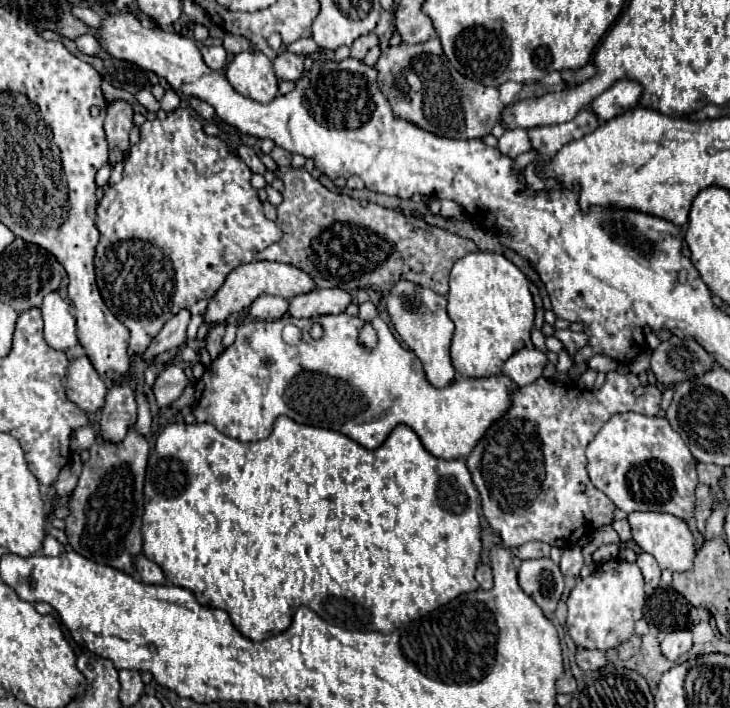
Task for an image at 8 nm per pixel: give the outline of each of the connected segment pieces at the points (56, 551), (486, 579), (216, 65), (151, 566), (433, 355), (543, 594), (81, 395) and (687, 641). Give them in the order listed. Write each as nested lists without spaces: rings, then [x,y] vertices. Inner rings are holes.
[[[46,535],[43,544],[43,551],[47,556],[58,556],[65,551],[65,548],[54,537]]]
[[[479,565],[477,573],[475,573],[477,583],[481,585],[481,589],[491,589],[493,587],[493,577],[491,577],[491,567],[489,565]]]
[[[213,45],[213,47],[201,47],[201,53],[203,53],[205,63],[207,63],[211,69],[215,69],[215,71],[223,69],[225,59],[227,59],[227,53],[225,53],[225,49],[223,49],[221,45]]]
[[[137,555],[137,557],[133,559],[133,563],[135,563],[135,571],[137,571],[137,575],[141,577],[141,581],[153,583],[153,585],[165,583],[165,575],[163,575],[161,567],[159,567],[157,563],[149,561],[145,555]]]
[[[401,279],[393,285],[393,289],[387,295],[387,313],[389,313],[391,323],[393,323],[395,331],[399,333],[399,337],[421,359],[429,385],[443,389],[443,387],[455,383],[457,371],[449,357],[453,321],[447,313],[447,297],[435,293],[429,287],[421,287],[411,281]]]
[[[549,557],[531,559],[519,567],[519,585],[545,615],[551,615],[563,593],[563,575]]]
[[[85,355],[71,359],[63,385],[67,387],[67,397],[83,411],[95,413],[103,407],[107,387]]]
[[[679,629],[665,635],[665,639],[661,641],[661,651],[665,653],[665,657],[669,657],[669,661],[677,661],[683,653],[691,649],[691,645],[693,645],[691,631]]]

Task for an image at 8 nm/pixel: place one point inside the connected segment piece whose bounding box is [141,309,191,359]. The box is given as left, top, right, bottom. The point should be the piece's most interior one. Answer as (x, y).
(172, 335)

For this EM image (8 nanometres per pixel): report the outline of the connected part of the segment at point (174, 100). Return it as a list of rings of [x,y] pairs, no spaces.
[[[167,89],[165,95],[163,95],[163,99],[161,99],[161,109],[169,113],[169,111],[173,111],[177,105],[179,105],[179,95],[177,95],[173,89]]]

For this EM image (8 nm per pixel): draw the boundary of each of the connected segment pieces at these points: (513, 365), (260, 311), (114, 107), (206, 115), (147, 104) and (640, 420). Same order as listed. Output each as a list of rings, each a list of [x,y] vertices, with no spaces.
[[[525,347],[525,349],[517,351],[515,355],[511,355],[501,365],[501,375],[511,379],[513,389],[519,389],[519,387],[525,387],[525,385],[533,383],[535,379],[539,379],[545,363],[547,363],[545,353]]]
[[[259,295],[249,309],[251,317],[255,319],[281,319],[287,315],[287,311],[289,311],[289,301],[275,295]]]
[[[125,101],[109,103],[107,117],[105,117],[105,133],[107,133],[107,143],[109,143],[111,165],[121,161],[125,151],[129,149],[129,131],[133,127],[131,117],[133,117],[133,109]]]
[[[191,99],[191,107],[195,109],[195,113],[199,115],[199,117],[203,117],[205,121],[209,121],[213,115],[215,115],[215,109],[209,105],[209,103],[205,103],[205,101],[201,101],[201,99]]]
[[[149,89],[139,91],[135,97],[137,97],[137,101],[139,101],[145,109],[149,109],[149,111],[159,111],[159,101],[153,97],[153,93],[151,93]]]
[[[619,413],[613,415],[595,439],[587,445],[587,471],[591,483],[603,491],[619,509],[625,513],[631,511],[663,511],[675,517],[685,519],[693,536],[698,532],[696,520],[693,519],[693,505],[695,505],[695,487],[697,487],[697,473],[695,461],[689,453],[687,445],[673,433],[667,419],[647,417],[639,413]]]

